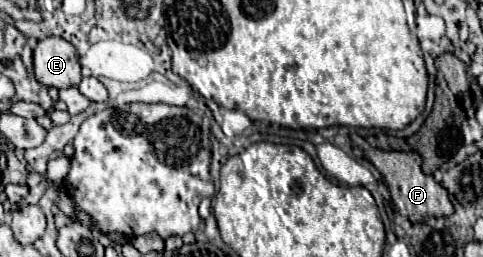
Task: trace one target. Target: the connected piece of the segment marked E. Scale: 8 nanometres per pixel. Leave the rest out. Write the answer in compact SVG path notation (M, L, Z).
M48 37L34 47L34 75L46 87L74 87L82 81L76 47L62 37Z

